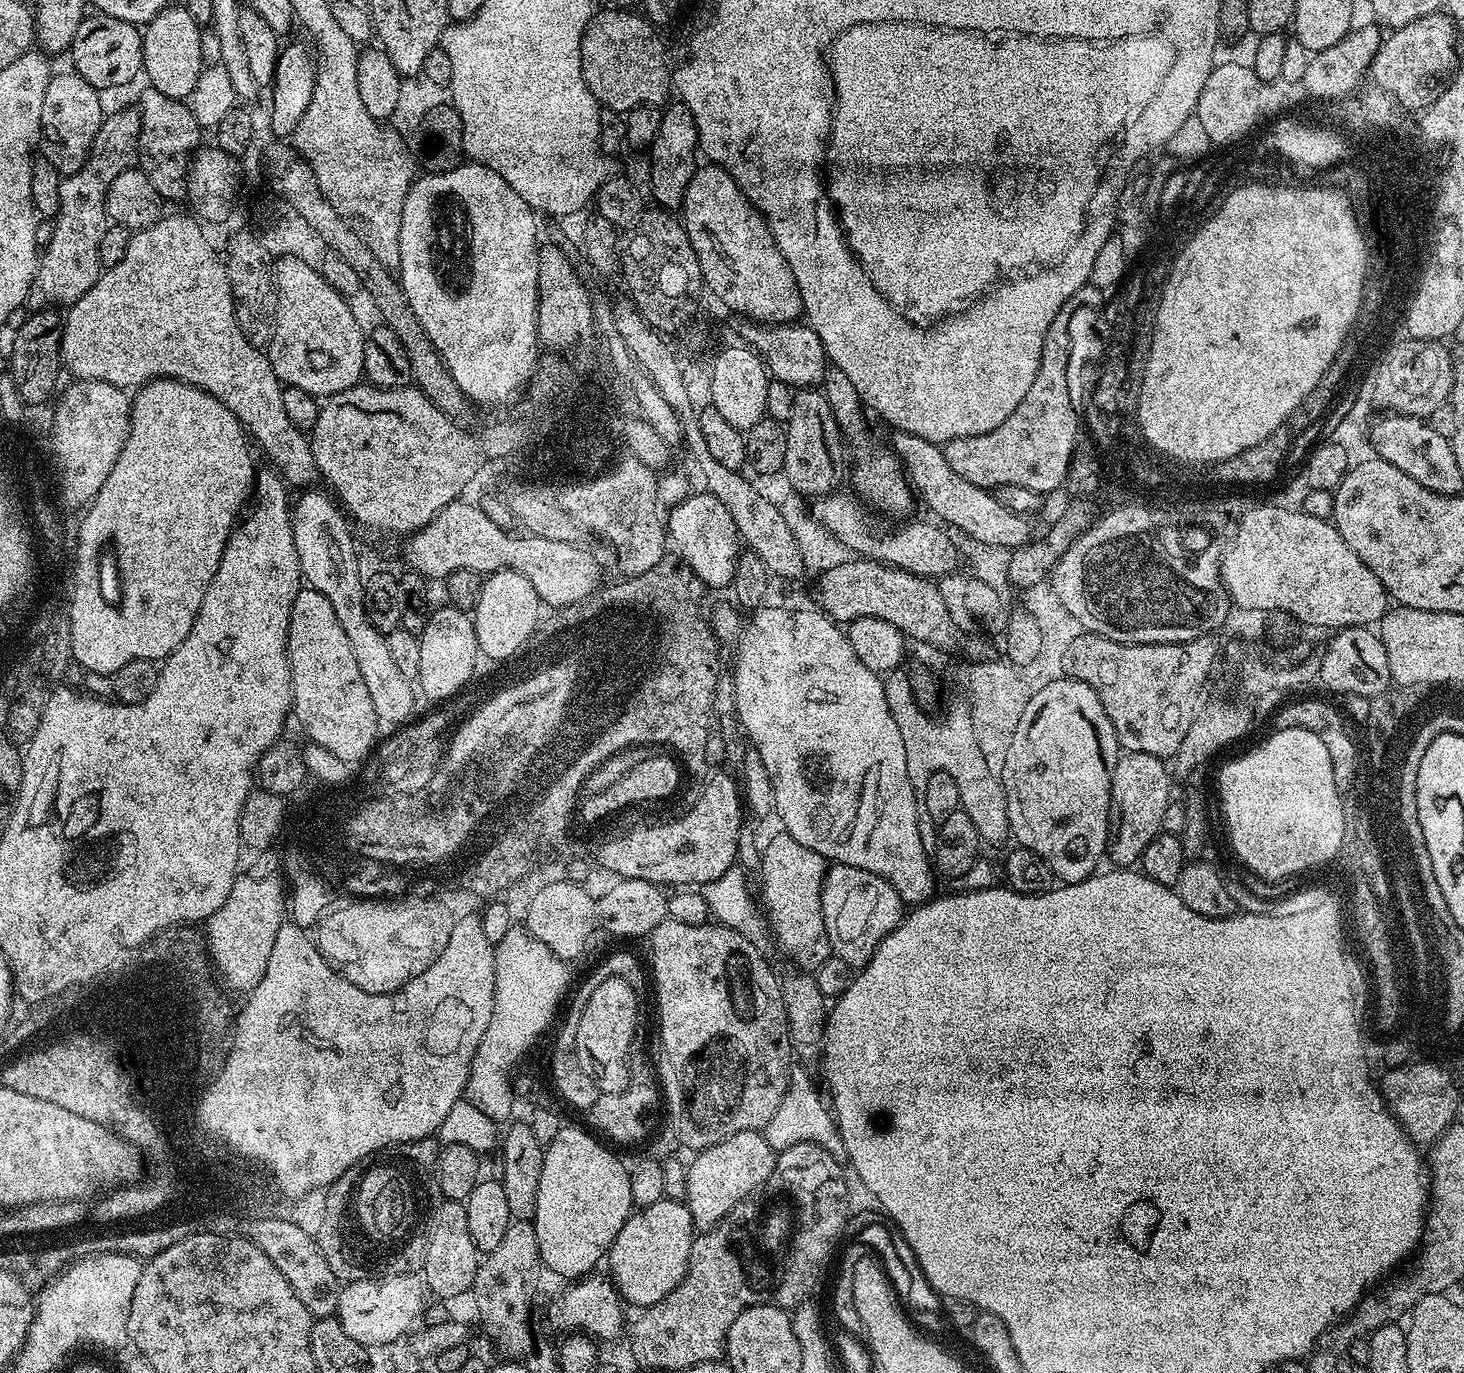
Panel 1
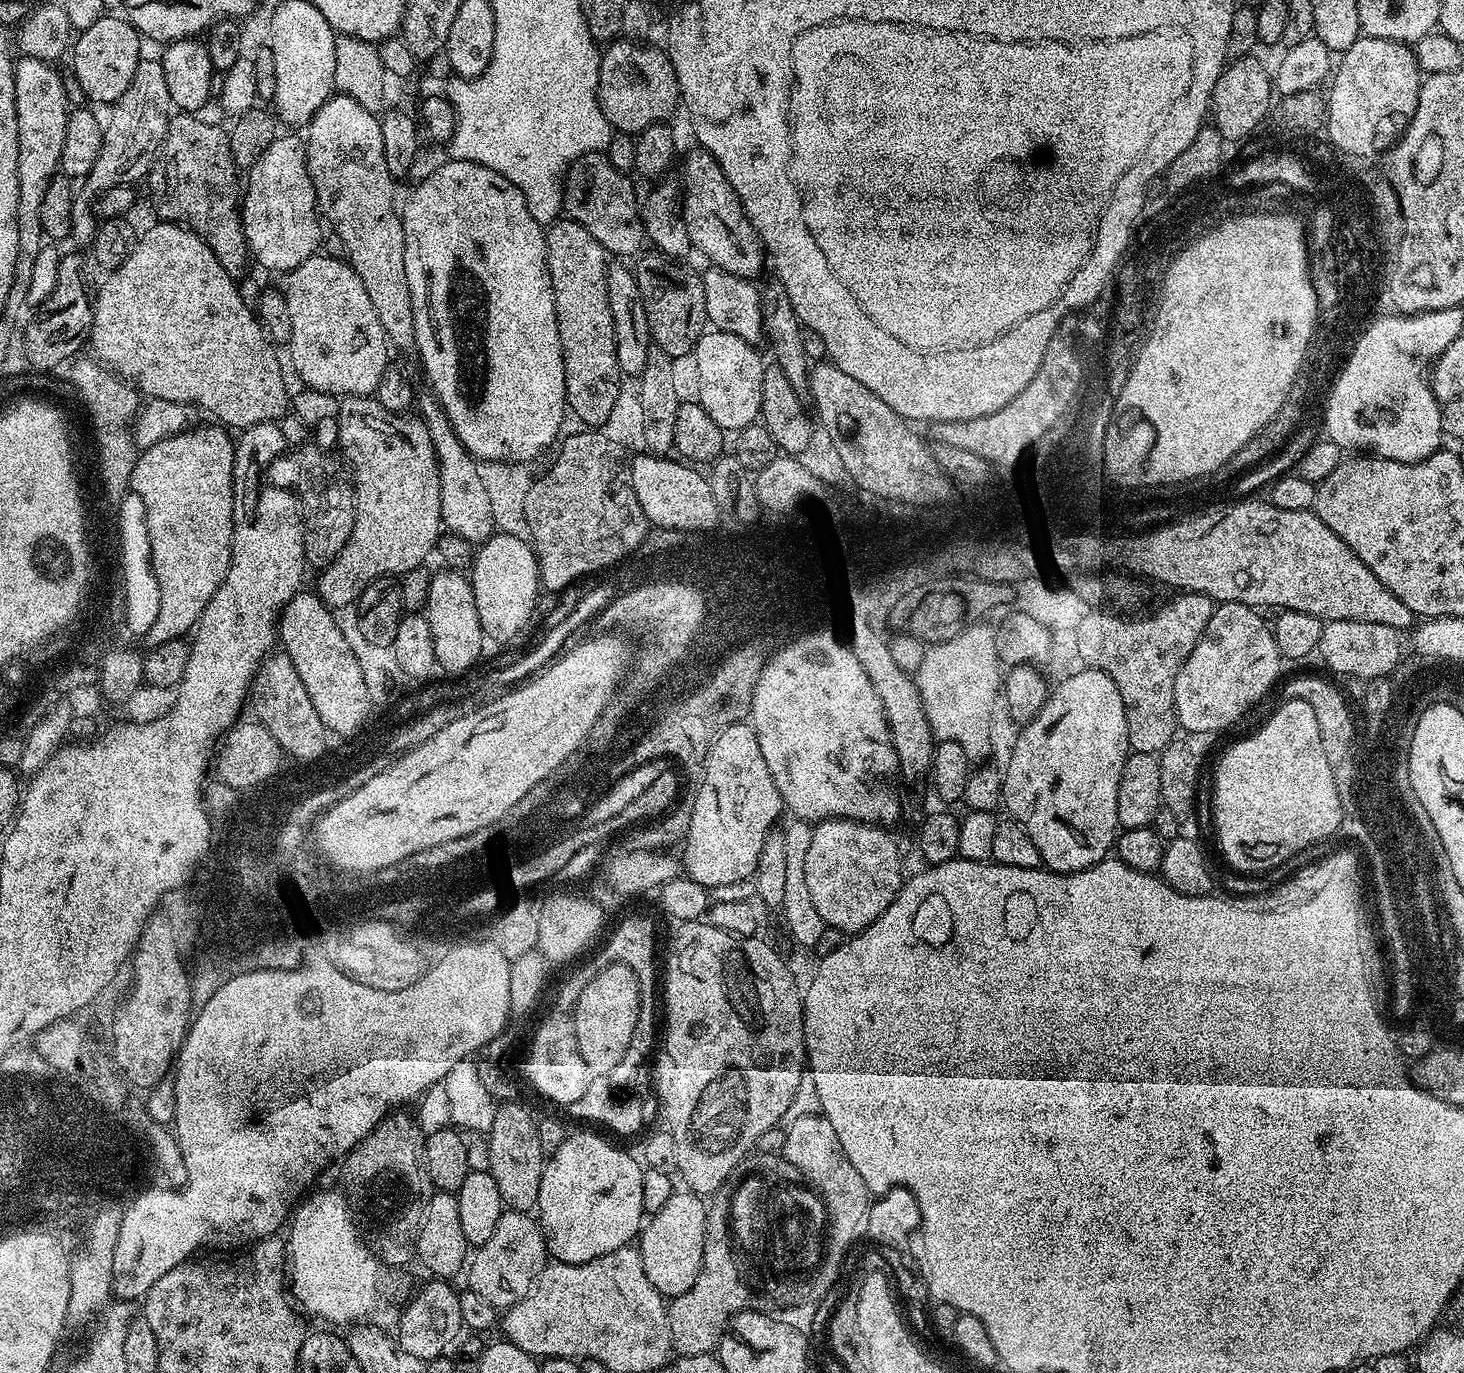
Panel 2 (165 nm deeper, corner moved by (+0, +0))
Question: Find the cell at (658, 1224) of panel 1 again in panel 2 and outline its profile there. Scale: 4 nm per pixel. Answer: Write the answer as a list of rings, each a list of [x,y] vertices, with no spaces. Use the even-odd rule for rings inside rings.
[[[691,1190],[673,1191],[670,1202],[666,1202],[662,1210],[651,1213],[639,1233],[638,1251],[642,1258],[642,1270],[646,1278],[650,1278],[650,1286],[654,1286],[654,1290],[661,1292],[665,1298],[686,1294],[698,1278],[708,1217],[705,1201],[700,1200],[703,1199]]]

